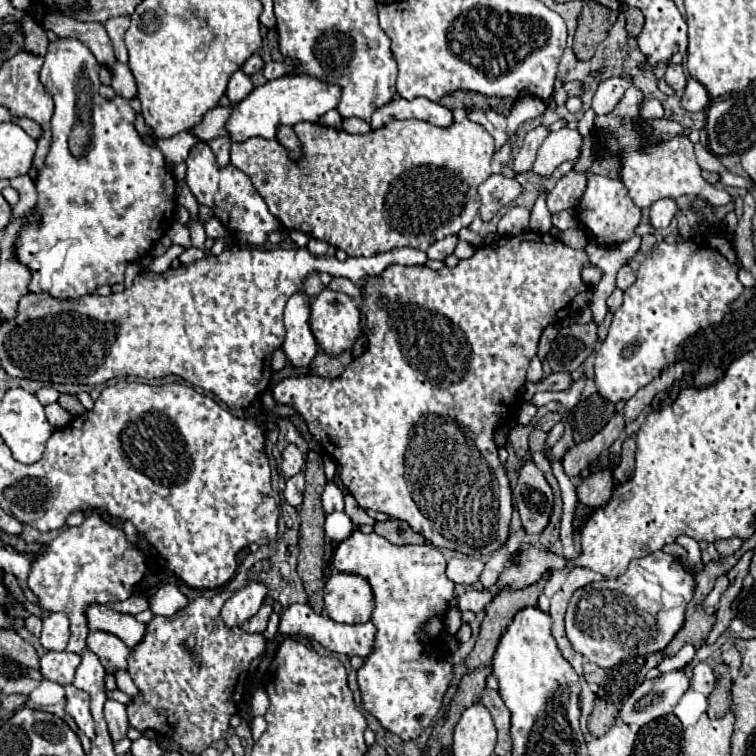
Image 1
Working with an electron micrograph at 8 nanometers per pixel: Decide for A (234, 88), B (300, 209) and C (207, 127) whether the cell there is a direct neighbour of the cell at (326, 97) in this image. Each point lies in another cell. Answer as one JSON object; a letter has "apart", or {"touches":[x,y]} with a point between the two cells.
{"A":{"touches":[244,96]},"B":{"touches":[254,137]},"C":{"touches":[226,120]}}

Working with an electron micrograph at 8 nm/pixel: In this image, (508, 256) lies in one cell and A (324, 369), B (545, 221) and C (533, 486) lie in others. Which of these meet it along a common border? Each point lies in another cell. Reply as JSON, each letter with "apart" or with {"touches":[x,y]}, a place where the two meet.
{"A":{"touches":[333,377]},"B":{"touches":[538,232]},"C":{"touches":[512,499]}}

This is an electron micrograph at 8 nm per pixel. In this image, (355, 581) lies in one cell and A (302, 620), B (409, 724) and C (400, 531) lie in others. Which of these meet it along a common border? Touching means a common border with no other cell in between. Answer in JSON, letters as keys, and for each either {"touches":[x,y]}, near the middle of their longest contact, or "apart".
{"A":{"touches":[342,622]},"B":{"touches":[369,584]},"C":"apart"}

